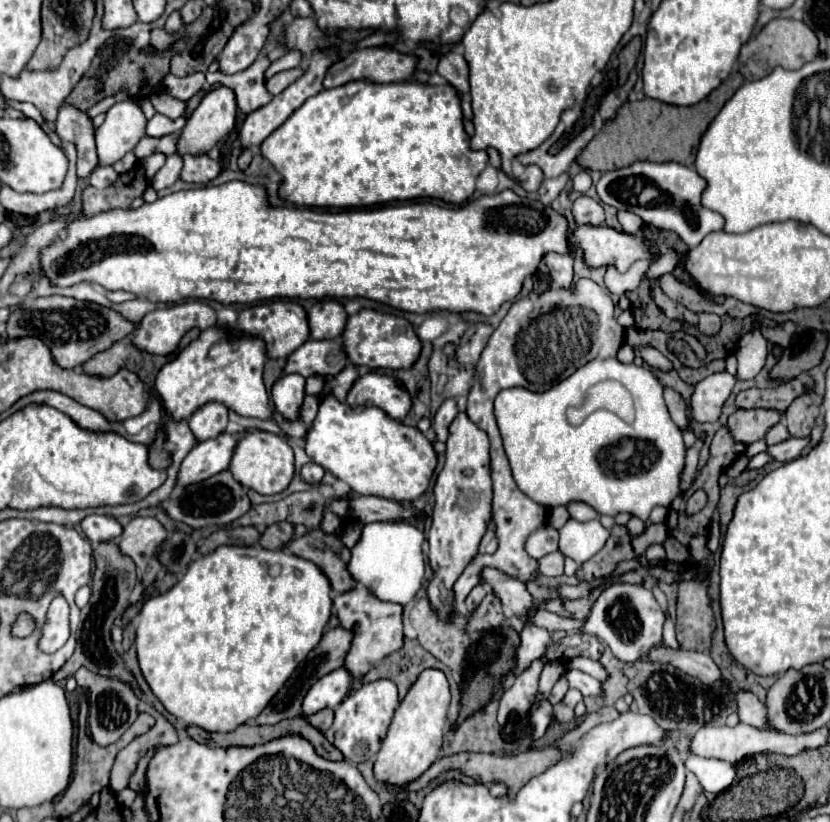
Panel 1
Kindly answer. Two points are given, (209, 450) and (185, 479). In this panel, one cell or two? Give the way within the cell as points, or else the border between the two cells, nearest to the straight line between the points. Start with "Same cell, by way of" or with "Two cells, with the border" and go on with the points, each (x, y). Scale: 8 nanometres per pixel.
Same cell, by way of (197, 462)

